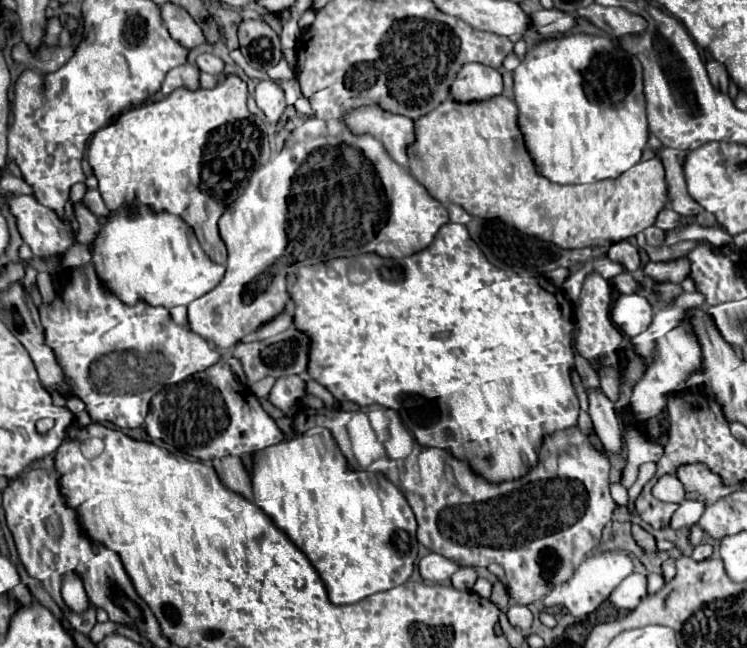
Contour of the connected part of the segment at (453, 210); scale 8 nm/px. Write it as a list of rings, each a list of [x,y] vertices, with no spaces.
[[[451,204],[451,206],[447,206],[447,210],[449,210],[449,218],[451,218],[451,222],[459,222],[459,224],[467,224],[469,220],[471,220],[471,216],[463,210],[463,208],[459,208],[459,206],[455,206],[455,204]]]

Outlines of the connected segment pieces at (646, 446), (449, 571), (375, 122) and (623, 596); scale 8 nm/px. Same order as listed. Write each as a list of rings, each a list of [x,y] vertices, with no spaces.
[[[627,428],[625,432],[627,440],[627,464],[621,474],[621,484],[625,488],[631,488],[637,480],[637,470],[645,462],[657,462],[663,456],[663,446],[647,440],[647,436],[637,428]]]
[[[429,552],[419,560],[419,572],[423,580],[429,580],[429,582],[445,582],[453,576],[453,572],[457,572],[457,568],[459,566],[455,562],[435,552]]]
[[[353,108],[343,116],[343,124],[355,134],[375,136],[397,164],[407,164],[407,146],[415,140],[413,120],[383,112],[383,108]]]
[[[633,572],[609,596],[609,602],[619,610],[633,610],[647,596],[647,578]]]

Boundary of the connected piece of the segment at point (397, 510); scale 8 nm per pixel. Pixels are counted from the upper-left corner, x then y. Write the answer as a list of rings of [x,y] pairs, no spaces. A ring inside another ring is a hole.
[[[327,428],[301,434],[253,454],[253,502],[291,538],[321,576],[331,604],[355,604],[375,592],[407,582],[417,558],[417,522],[403,494],[381,474],[349,470]]]

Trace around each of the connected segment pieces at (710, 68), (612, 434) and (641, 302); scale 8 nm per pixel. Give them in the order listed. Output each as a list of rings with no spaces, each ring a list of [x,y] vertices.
[[[707,62],[707,74],[711,78],[711,84],[715,90],[719,92],[727,92],[727,86],[729,86],[729,74],[725,70],[725,66],[721,62]]]
[[[587,388],[589,396],[589,416],[593,420],[593,428],[605,446],[607,452],[621,450],[621,430],[613,410],[613,402],[601,392],[601,388]]]
[[[641,294],[617,296],[611,306],[613,324],[623,330],[627,336],[641,334],[653,318],[653,308]]]

